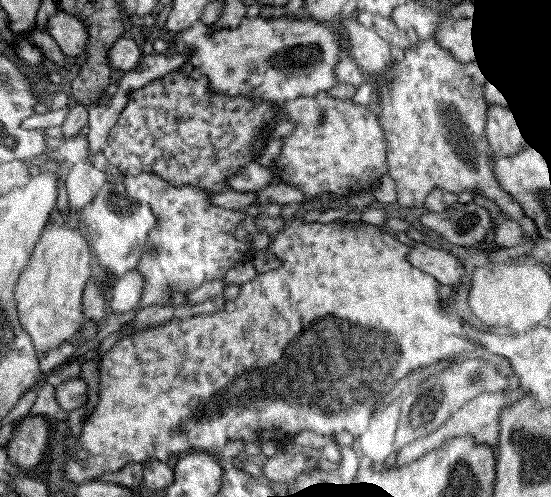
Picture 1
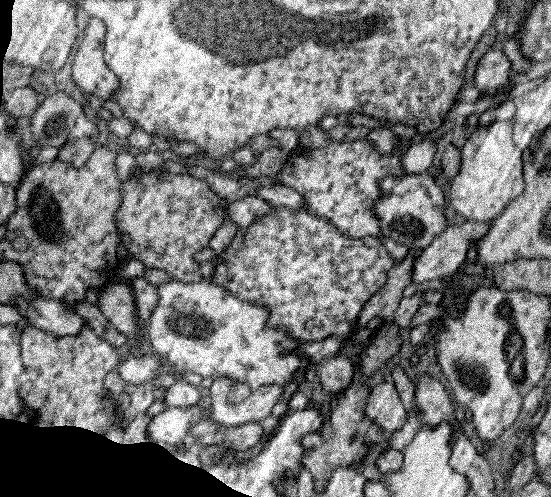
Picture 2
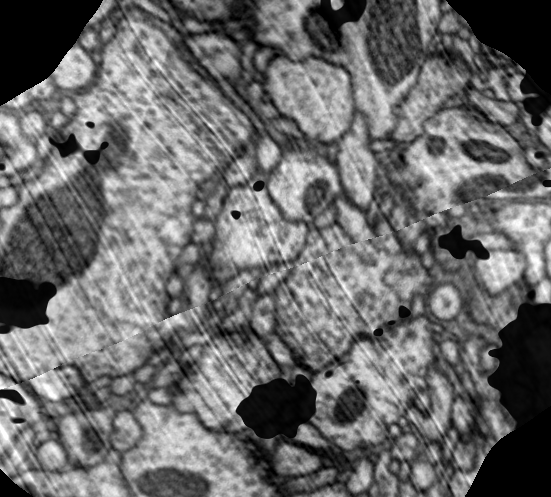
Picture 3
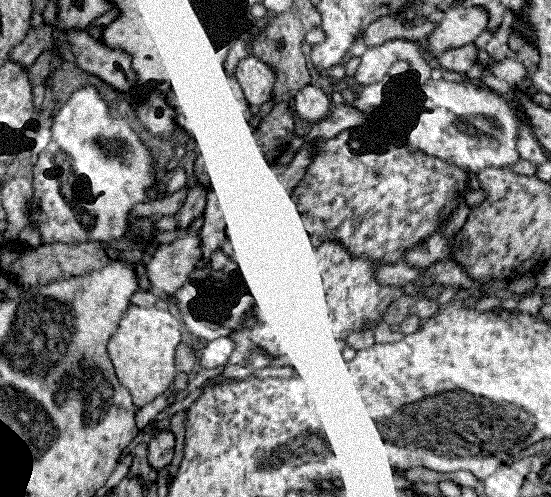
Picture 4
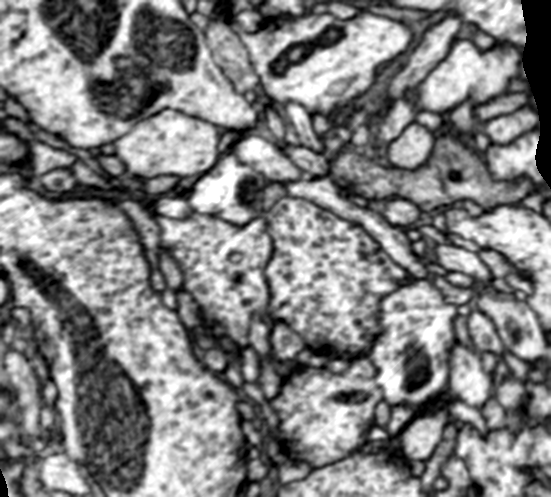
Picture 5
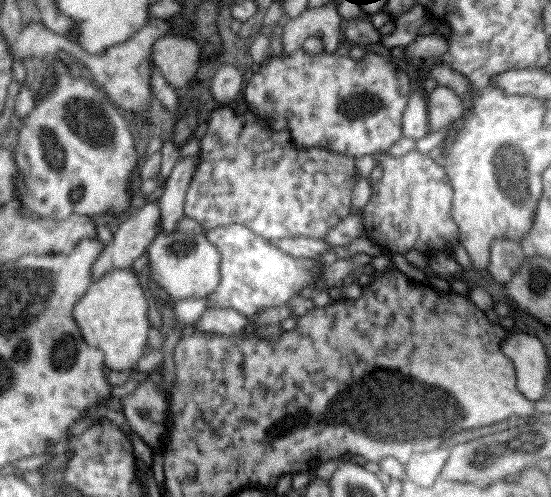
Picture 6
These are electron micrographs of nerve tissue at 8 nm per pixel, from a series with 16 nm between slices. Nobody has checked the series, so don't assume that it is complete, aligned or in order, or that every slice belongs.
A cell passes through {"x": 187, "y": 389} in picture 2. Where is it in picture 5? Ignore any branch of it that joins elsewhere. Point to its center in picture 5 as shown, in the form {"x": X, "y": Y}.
{"x": 482, "y": 332}

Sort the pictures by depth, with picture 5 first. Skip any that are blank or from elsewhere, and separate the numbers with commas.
5, 1, 4, 2, 3, 6

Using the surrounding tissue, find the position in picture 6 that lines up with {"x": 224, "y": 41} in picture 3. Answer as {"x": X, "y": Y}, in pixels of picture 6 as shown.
{"x": 129, "y": 413}

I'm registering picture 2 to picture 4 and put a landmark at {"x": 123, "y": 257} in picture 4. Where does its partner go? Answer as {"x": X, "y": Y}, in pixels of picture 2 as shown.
{"x": 482, "y": 270}

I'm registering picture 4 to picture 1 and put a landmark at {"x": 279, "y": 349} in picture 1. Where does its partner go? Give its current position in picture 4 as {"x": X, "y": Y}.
{"x": 393, "y": 407}

